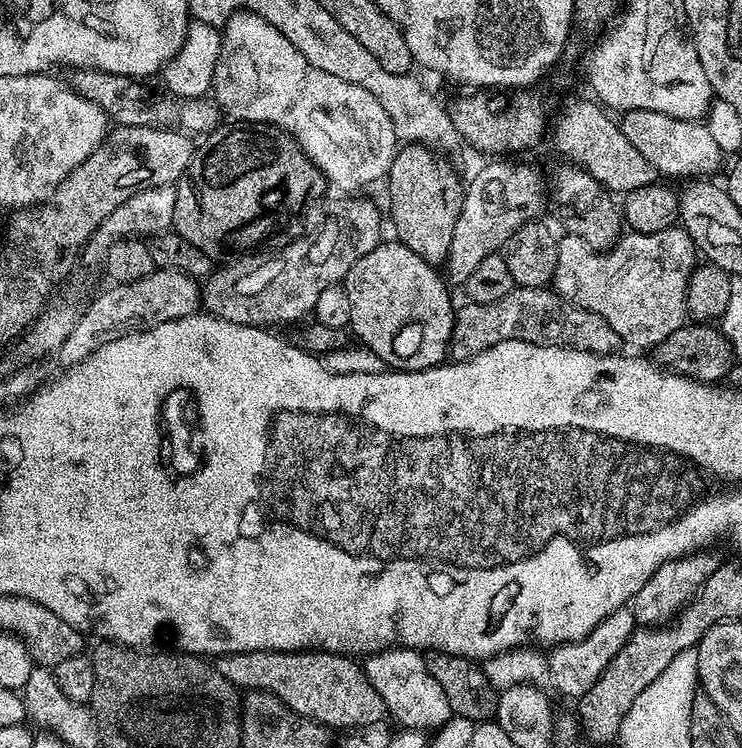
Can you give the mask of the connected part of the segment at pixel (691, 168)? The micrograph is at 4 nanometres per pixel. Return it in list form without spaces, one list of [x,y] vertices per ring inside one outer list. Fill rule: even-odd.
[[[634,110],[623,113],[620,129],[630,140],[630,146],[656,168],[657,173],[684,178],[708,178],[720,168],[722,153],[718,142],[710,135],[707,123],[694,120],[679,120],[654,110]]]

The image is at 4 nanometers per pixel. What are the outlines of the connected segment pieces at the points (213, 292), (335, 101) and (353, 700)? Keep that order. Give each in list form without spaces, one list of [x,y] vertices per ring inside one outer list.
[[[340,198],[344,200],[325,199],[322,204],[324,208],[324,217],[317,222],[316,228],[309,230],[305,236],[300,236],[297,240],[289,242],[285,248],[280,248],[277,252],[272,252],[269,256],[264,256],[261,260],[252,260],[249,264],[232,264],[229,268],[217,267],[212,275],[207,277],[202,284],[202,308],[209,316],[220,316],[226,322],[238,322],[245,324],[251,328],[268,328],[269,326],[276,326],[272,324],[292,324],[295,320],[300,320],[304,315],[311,313],[316,307],[319,296],[322,295],[322,290],[326,290],[330,286],[340,284],[344,276],[350,270],[350,266],[354,266],[354,262],[358,262],[358,258],[366,258],[366,254],[370,254],[370,250],[374,250],[382,243],[382,236],[380,236],[380,212],[376,209],[376,204],[372,200],[352,200],[356,198]]]
[[[237,10],[224,23],[211,95],[219,105],[219,111],[233,121],[271,124],[274,128],[290,133],[300,149],[320,167],[320,173],[329,185],[333,189],[341,188],[344,191],[341,193],[352,194],[355,188],[364,188],[375,180],[383,181],[390,170],[392,159],[396,157],[396,131],[390,122],[390,114],[382,110],[378,98],[374,98],[370,90],[362,90],[362,86],[345,82],[335,74],[326,74],[326,70],[318,70],[306,62],[294,42],[270,26],[266,18],[253,12]]]
[[[305,650],[303,652],[235,652],[229,656],[217,659],[215,661],[216,668],[223,676],[236,685],[240,690],[259,690],[261,692],[273,692],[283,704],[290,710],[294,710],[298,714],[302,714],[306,718],[316,720],[320,724],[325,724],[330,730],[337,730],[336,728],[348,728],[344,730],[352,730],[355,724],[376,724],[380,719],[386,716],[385,707],[382,698],[379,696],[377,690],[371,685],[364,674],[364,669],[351,656],[342,656],[338,652],[317,652],[315,650]]]

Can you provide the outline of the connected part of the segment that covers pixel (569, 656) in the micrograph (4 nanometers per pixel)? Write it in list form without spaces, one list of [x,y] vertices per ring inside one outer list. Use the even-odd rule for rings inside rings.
[[[625,606],[614,610],[614,614],[610,614],[602,622],[598,622],[598,626],[594,626],[594,630],[590,630],[590,634],[586,634],[581,640],[555,645],[547,653],[551,687],[556,687],[562,695],[572,696],[571,698],[578,698],[582,694],[586,694],[586,690],[590,690],[590,686],[594,686],[594,682],[598,682],[600,675],[610,666],[610,662],[618,654],[618,650],[622,650],[622,646],[626,646],[626,642],[637,627],[631,607]]]

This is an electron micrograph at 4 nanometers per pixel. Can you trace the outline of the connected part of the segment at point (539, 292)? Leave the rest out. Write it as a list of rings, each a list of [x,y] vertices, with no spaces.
[[[551,287],[543,288],[513,288],[506,298],[498,298],[498,302],[489,304],[474,304],[464,302],[456,308],[456,321],[452,331],[452,343],[450,352],[456,360],[469,360],[472,356],[477,356],[482,350],[494,346],[498,342],[507,340],[525,340],[531,344],[549,344],[559,348],[577,348],[597,354],[612,354],[617,351],[616,347],[621,347],[622,341],[618,334],[604,319],[598,314],[587,312],[585,308],[580,308],[570,300],[564,300]]]

